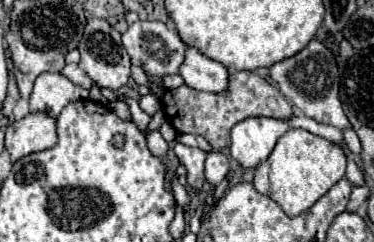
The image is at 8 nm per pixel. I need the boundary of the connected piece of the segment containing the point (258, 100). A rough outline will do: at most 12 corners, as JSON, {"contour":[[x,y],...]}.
{"contour":[[230,73],[222,93],[186,85],[160,97],[178,133],[214,151],[248,117],[288,119],[292,107],[264,77]]}

